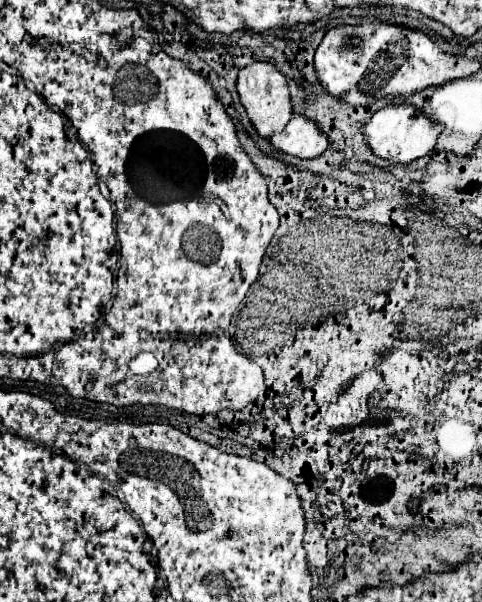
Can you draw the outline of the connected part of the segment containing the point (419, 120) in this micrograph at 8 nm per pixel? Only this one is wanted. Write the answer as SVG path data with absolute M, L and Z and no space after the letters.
M389 104L377 110L365 124L365 138L377 156L405 164L429 154L441 130L443 124L435 124L429 116L423 116L423 112L419 112L417 108L411 108L409 104Z

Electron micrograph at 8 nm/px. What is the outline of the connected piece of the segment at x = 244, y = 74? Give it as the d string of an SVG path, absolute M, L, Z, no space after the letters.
M253 62L239 70L237 78L237 92L241 98L241 104L247 110L249 120L255 124L257 132L261 136L273 136L275 132L281 132L291 118L291 94L287 86L287 78L273 62Z

